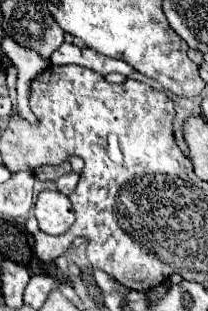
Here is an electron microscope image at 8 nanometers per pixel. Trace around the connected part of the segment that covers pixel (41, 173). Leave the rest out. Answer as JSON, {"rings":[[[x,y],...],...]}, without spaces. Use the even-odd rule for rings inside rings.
{"rings":[[[62,163],[62,165],[46,165],[46,167],[38,167],[34,171],[34,177],[40,181],[56,181],[58,177],[70,173],[70,163]]]}

